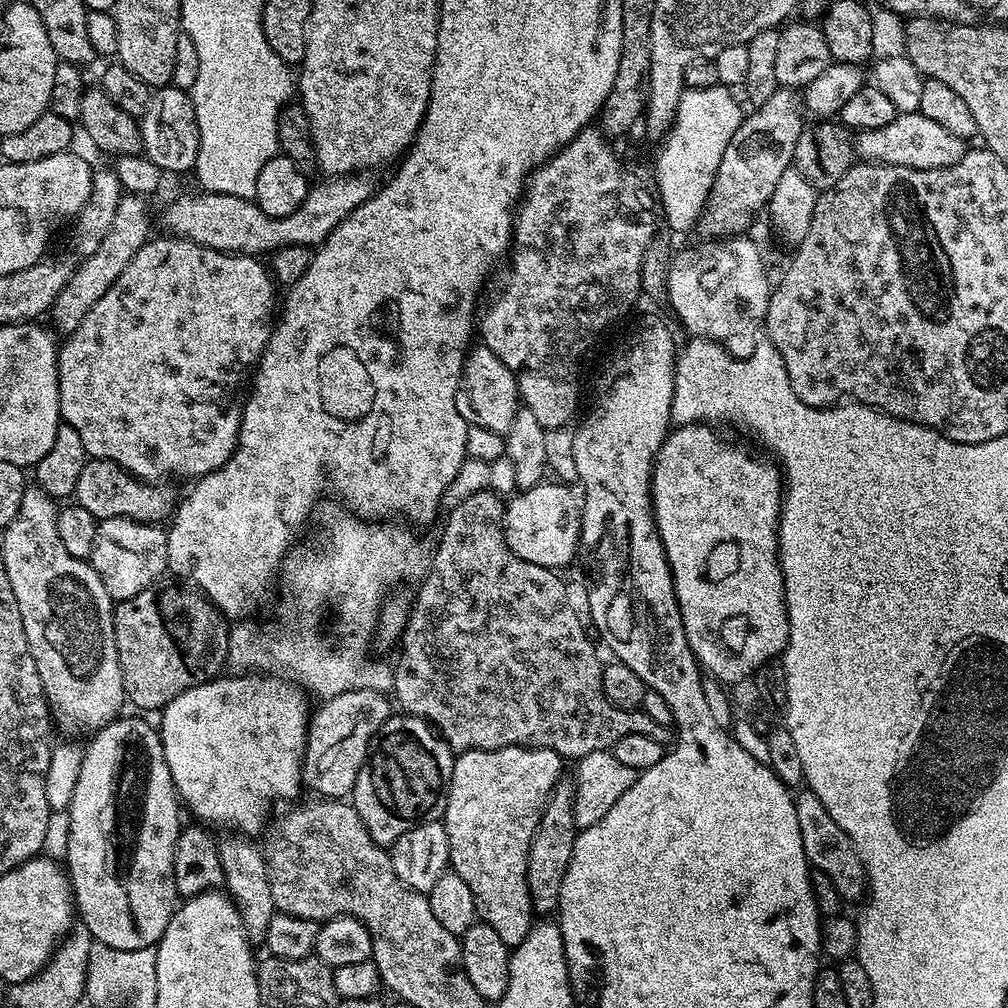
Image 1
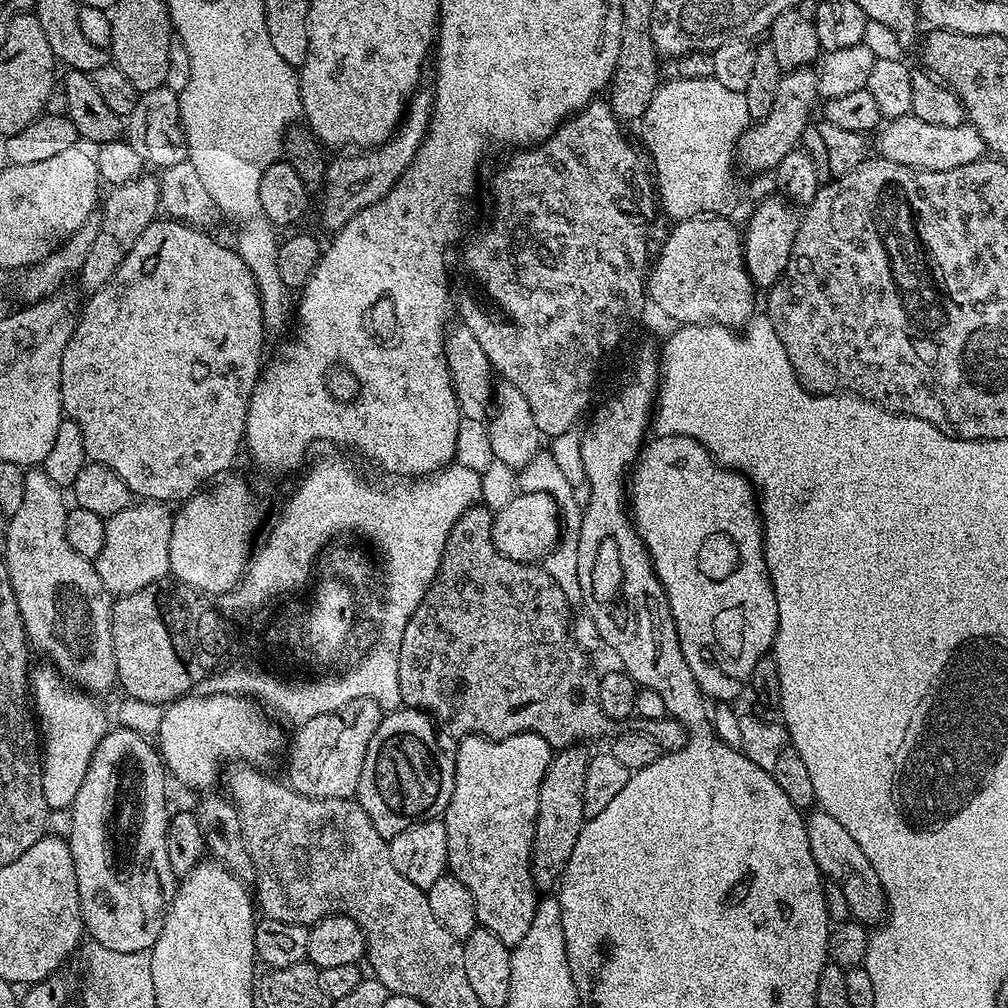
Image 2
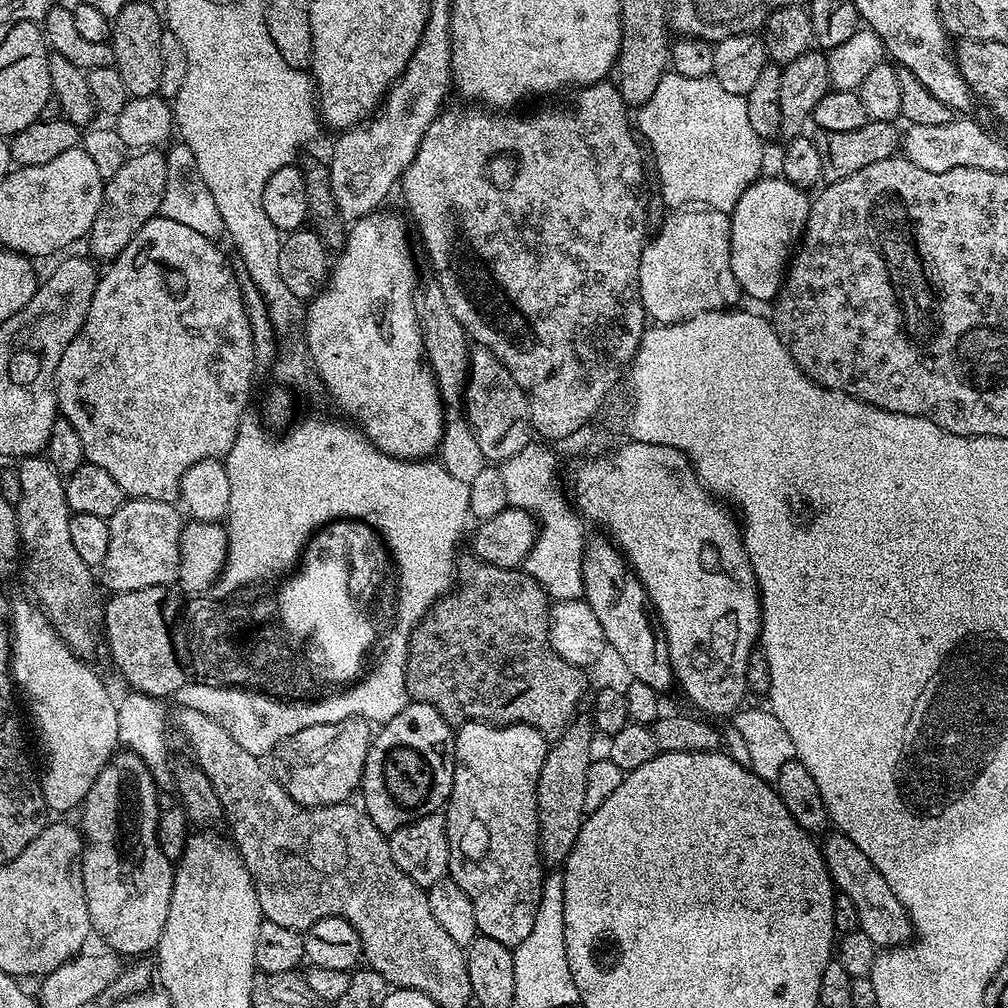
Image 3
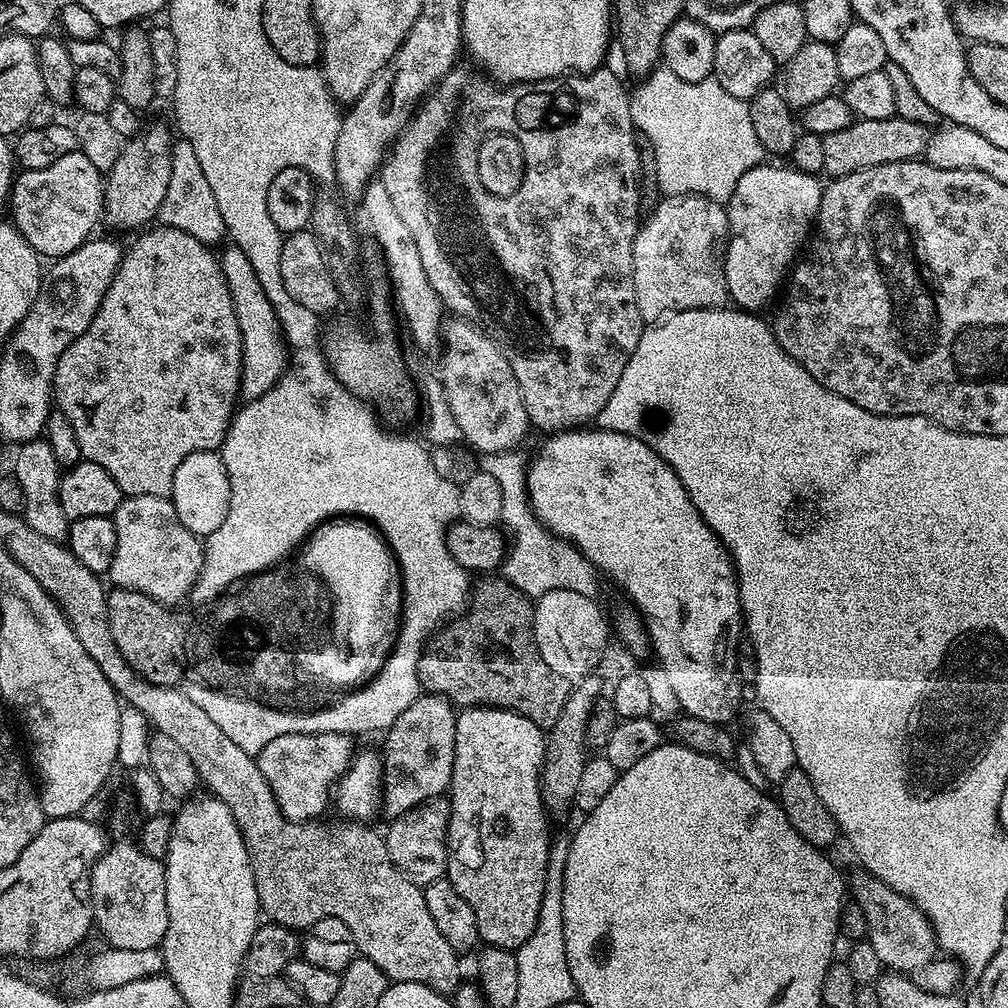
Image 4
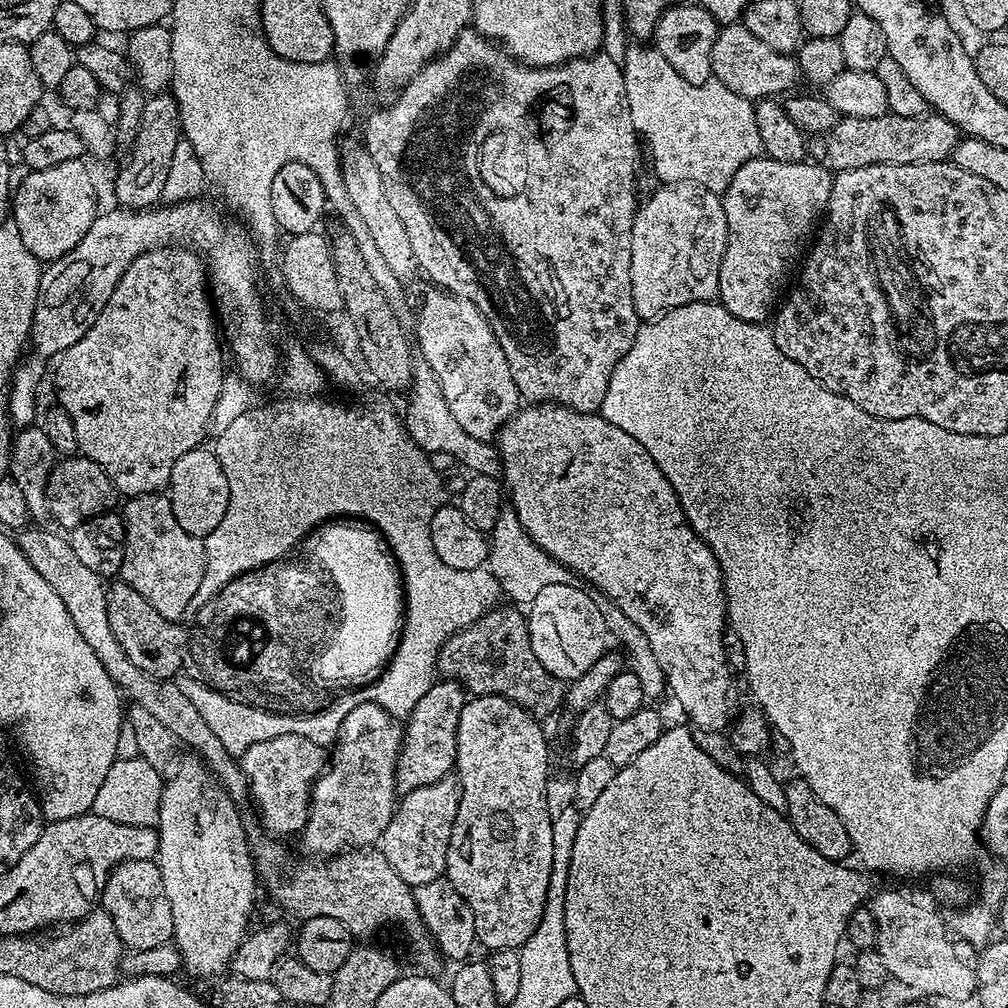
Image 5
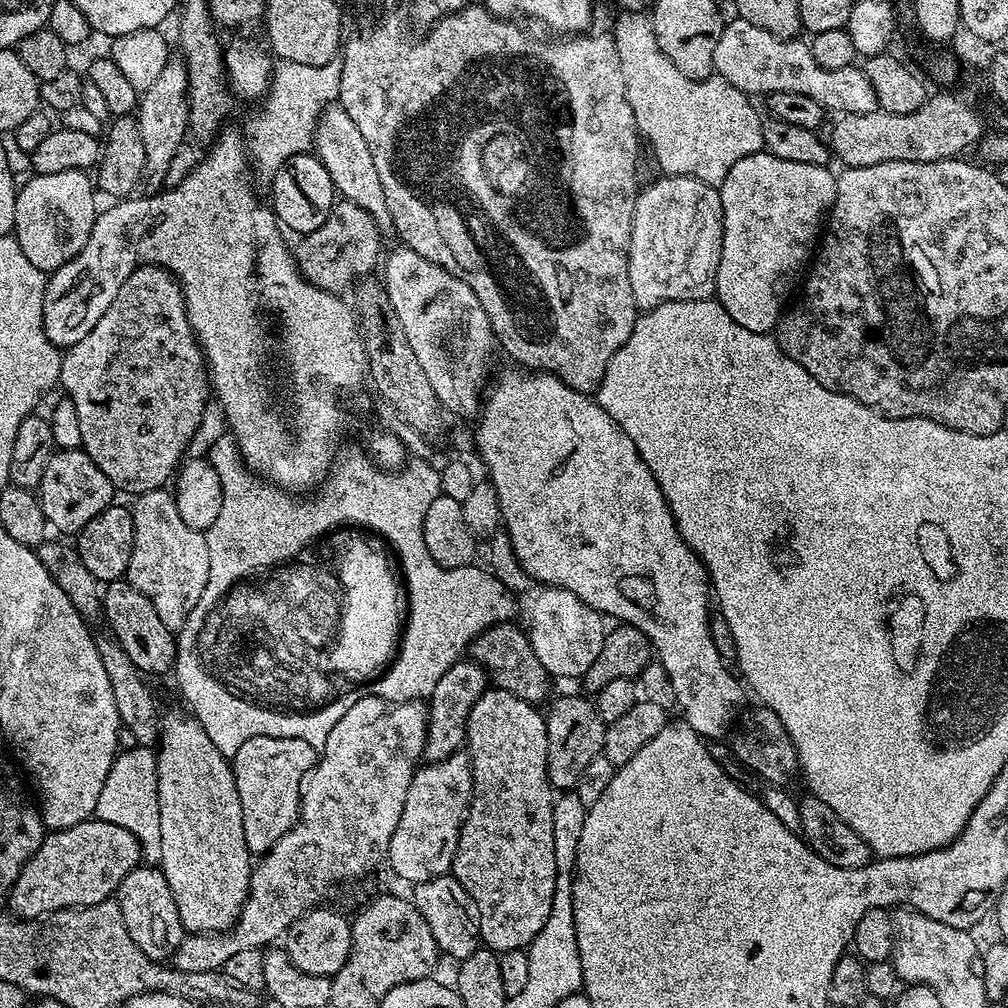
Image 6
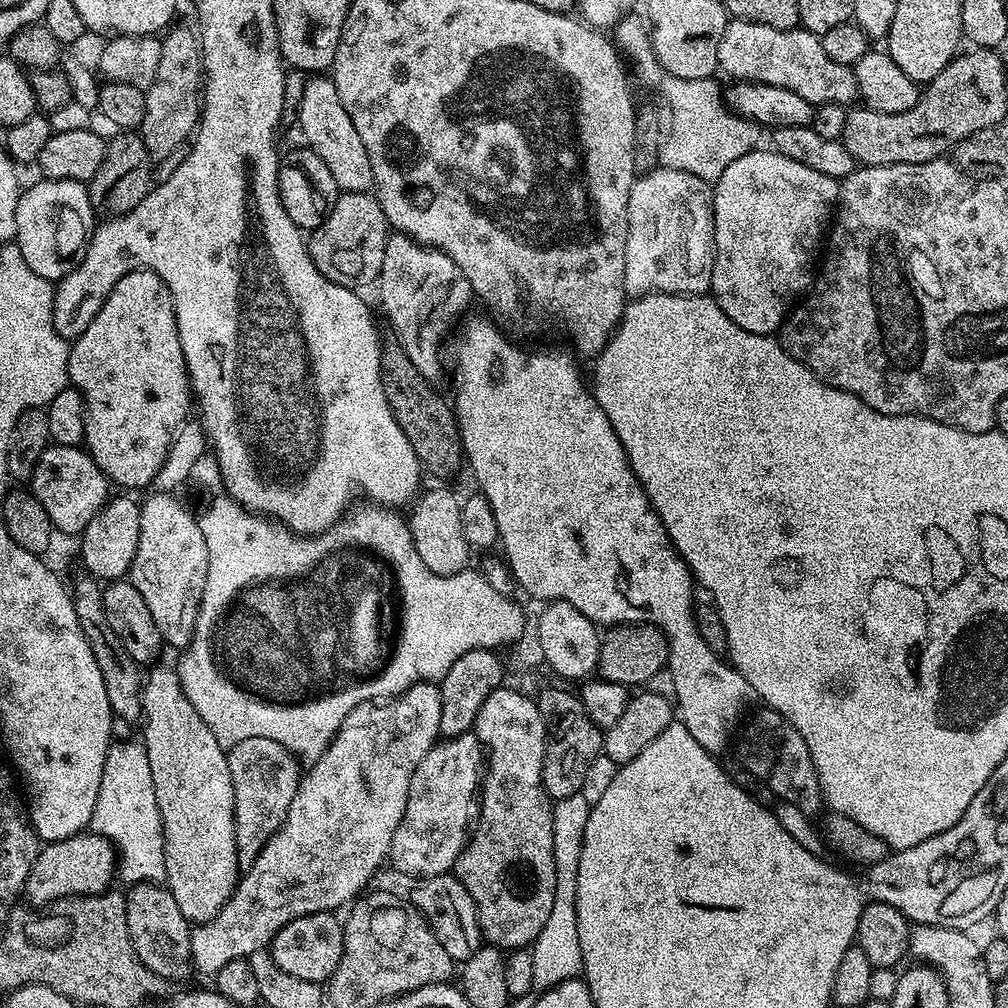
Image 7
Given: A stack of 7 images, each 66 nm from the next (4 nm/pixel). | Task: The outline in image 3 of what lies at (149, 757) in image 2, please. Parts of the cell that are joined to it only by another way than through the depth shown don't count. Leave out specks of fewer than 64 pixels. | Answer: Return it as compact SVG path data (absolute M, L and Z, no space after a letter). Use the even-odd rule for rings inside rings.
M127 750L117 751L116 755L109 760L108 764L98 774L98 778L94 782L94 786L90 786L90 794L84 799L82 811L79 813L79 827L82 829L84 838L84 857L80 860L82 866L82 882L84 883L84 901L90 910L90 922L92 923L93 933L98 937L101 936L105 940L107 947L111 951L119 954L121 957L136 956L132 958L140 958L143 952L151 953L158 941L162 938L162 926L166 926L166 914L170 914L170 898L172 897L172 877L174 875L173 861L166 858L166 854L162 854L162 850L156 841L156 831L158 830L158 822L162 811L161 797L158 795L158 789L151 771L147 768L146 762L142 758Z

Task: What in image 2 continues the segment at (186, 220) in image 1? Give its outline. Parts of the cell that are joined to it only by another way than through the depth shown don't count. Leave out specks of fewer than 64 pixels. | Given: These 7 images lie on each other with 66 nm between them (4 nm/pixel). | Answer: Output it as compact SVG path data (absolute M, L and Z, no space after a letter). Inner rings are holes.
M417 91L408 103L399 128L391 140L380 144L377 148L365 148L351 154L340 154L328 165L328 178L324 181L324 190L320 200L320 224L324 228L338 230L358 214L358 210L366 210L366 206L374 206L374 202L390 194L392 187L400 181L402 174L414 162L424 137L428 135L428 123L432 120L431 91Z

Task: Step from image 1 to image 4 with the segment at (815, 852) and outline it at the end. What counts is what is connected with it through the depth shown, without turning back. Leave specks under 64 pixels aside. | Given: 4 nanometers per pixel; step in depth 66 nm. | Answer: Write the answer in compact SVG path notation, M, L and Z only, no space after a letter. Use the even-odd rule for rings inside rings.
M856 870L850 876L850 896L860 907L862 914L866 914L866 942L874 946L885 969L908 977L919 988L934 992L937 996L951 996L957 991L955 988L960 984L961 965L955 959L942 955L936 942L936 931L917 904L863 870Z

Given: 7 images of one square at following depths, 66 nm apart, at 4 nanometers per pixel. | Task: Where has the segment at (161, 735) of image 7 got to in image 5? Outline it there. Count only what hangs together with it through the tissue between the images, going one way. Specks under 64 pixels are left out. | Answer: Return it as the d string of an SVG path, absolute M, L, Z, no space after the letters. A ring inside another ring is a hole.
M181 755L175 761L170 775L164 781L158 821L158 863L162 886L166 886L166 898L170 898L170 914L174 918L172 940L180 952L183 971L188 971L192 976L216 978L229 967L232 955L250 931L248 919L256 904L258 877L252 859L250 832L244 829L244 820L236 809L239 808L237 801L233 800L199 756L187 755Z

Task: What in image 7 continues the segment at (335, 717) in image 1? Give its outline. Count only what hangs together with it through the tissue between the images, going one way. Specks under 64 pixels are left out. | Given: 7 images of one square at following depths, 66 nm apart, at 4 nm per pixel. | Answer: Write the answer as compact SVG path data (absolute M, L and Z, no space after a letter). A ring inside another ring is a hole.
M245 738L227 749L227 753L230 782L234 782L238 862L241 869L247 870L254 858L258 858L262 846L282 826L300 785L302 764L289 748L274 742L274 738Z

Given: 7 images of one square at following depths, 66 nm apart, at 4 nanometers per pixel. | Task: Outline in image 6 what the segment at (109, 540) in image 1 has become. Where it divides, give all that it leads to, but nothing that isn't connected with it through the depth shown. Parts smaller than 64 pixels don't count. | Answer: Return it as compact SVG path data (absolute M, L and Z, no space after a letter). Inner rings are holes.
M167 487L139 493L133 500L136 501L131 501L130 507L134 518L134 550L126 579L154 606L158 618L162 618L162 626L176 634L184 627L190 610L198 606L198 598L202 598L202 590L206 590L206 578L210 578L208 537L203 531L186 526L178 512L176 497Z

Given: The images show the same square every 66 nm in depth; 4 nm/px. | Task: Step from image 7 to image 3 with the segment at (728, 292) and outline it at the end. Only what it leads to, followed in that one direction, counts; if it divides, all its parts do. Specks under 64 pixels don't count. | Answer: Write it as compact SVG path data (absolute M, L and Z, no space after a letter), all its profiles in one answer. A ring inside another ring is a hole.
M779 175L766 176L753 181L730 213L730 268L745 297L772 302L784 282L794 249L804 235L812 200L805 189Z

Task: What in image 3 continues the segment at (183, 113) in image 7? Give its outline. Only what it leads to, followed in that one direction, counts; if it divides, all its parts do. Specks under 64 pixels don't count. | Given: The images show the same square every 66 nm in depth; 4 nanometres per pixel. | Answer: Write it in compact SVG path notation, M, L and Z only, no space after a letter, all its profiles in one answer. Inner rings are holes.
M156 148L133 151L124 161L122 170L118 170L118 174L114 174L114 178L110 178L105 183L102 206L98 206L98 214L92 223L92 230L86 237L86 245L88 244L89 250L93 252L91 255L97 261L111 262L116 259L118 254L122 254L122 250L126 250L126 246L132 241L134 234L138 234L138 230L142 230L142 226L146 226L146 222L150 222L150 218L154 218L159 213L162 206L162 194L166 194L165 153Z

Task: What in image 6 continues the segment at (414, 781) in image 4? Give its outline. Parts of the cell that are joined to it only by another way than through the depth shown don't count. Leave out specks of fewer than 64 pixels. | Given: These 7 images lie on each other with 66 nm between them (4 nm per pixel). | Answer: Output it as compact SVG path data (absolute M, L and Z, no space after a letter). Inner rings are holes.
M471 658L457 660L454 666L450 666L450 670L446 670L446 674L442 674L442 678L438 678L438 686L434 686L432 695L426 700L428 733L424 756L429 761L444 760L465 747L470 710L474 710L474 702L478 702L489 684L488 673Z

